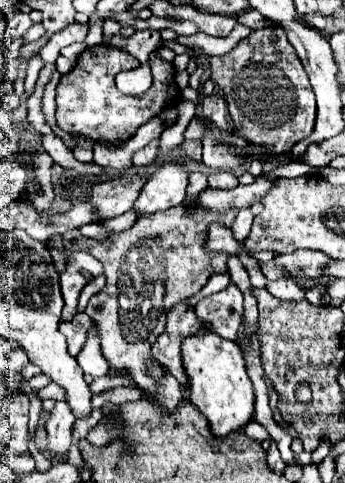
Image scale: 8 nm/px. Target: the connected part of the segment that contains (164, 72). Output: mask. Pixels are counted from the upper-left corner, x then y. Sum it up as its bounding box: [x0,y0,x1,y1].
[56,44,180,144]

